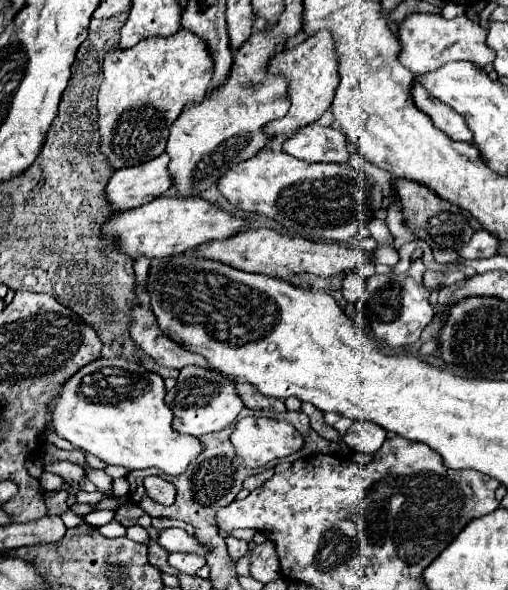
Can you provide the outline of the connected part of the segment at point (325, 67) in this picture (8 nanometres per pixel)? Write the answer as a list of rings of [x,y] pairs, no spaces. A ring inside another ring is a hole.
[[[318,31],[316,35],[308,37],[306,41],[298,43],[292,49],[286,49],[284,53],[276,55],[270,61],[270,71],[284,75],[288,79],[288,95],[292,101],[290,111],[278,119],[266,125],[268,135],[290,135],[310,123],[314,123],[332,103],[334,91],[338,87],[338,55],[336,55],[336,41],[332,39],[330,31]]]

